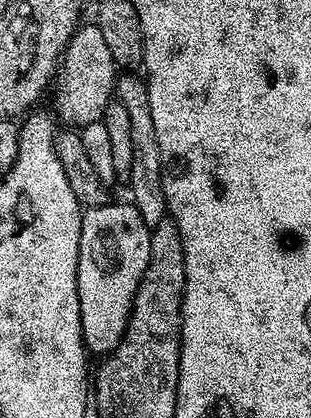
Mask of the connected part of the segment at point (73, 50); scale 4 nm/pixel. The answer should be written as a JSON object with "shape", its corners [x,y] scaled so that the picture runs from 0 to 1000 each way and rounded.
{"shape":[[[309,53],[280,55],[251,62],[193,139],[190,177],[177,189],[183,230],[170,237],[183,254],[180,282],[199,297],[209,292],[209,299],[232,299],[248,309],[334,287],[338,263],[367,234],[383,187],[383,163],[357,136],[357,117],[331,89],[331,69],[318,69]]]}

